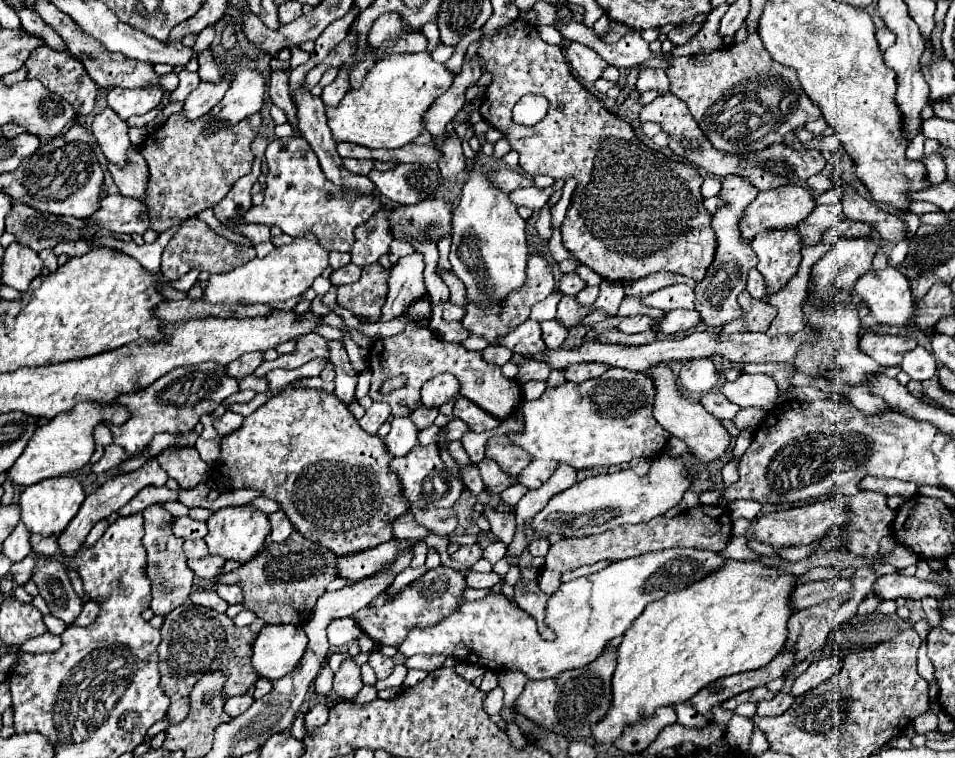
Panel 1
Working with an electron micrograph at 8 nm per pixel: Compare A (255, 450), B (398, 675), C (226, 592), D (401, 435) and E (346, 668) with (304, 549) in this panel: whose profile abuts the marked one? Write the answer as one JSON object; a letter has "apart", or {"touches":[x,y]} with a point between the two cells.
{"A":{"touches":[315,542]},"B":"apart","C":{"touches":[237,586]},"D":"apart","E":"apart"}

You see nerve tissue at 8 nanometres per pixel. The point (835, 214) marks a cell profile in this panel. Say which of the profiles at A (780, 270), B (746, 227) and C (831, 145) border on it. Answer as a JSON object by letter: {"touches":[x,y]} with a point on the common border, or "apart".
{"A":{"touches":[799,237]},"B":{"touches":[807,215]},"C":"apart"}

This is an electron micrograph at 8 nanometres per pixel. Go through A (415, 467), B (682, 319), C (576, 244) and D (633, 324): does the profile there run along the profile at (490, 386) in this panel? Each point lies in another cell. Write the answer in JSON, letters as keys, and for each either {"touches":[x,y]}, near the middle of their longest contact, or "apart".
{"A":"apart","B":"apart","C":"apart","D":"apart"}

